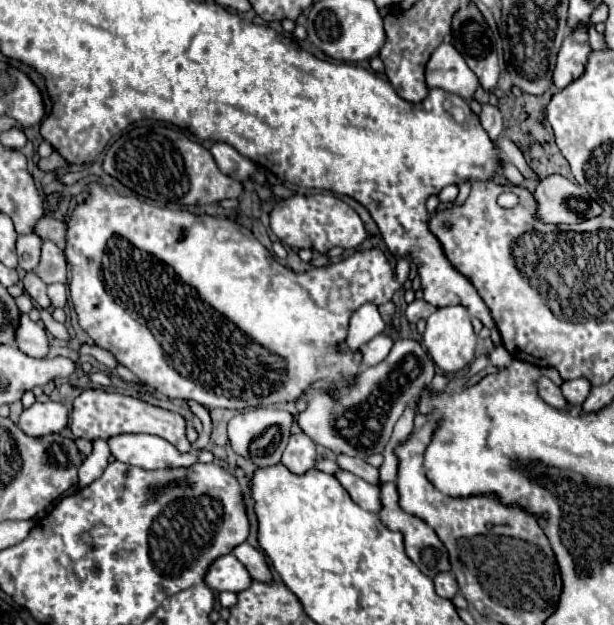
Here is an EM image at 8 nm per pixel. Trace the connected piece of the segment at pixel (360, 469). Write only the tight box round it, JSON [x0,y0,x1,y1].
[337,455,381,487]

